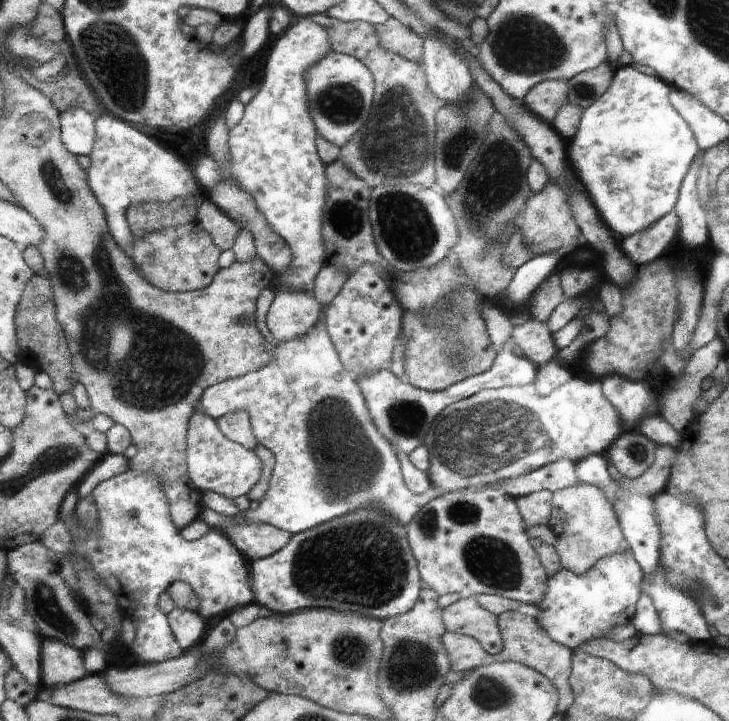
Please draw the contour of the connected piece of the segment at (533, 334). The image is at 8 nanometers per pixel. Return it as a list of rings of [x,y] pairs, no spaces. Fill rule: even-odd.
[[[537,315],[512,326],[511,336],[523,356],[537,367],[551,362],[558,352],[553,344],[553,334],[548,330],[546,322]]]

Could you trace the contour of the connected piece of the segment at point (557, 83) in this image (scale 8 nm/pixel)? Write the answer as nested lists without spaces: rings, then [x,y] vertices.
[[[546,80],[530,90],[522,106],[546,124],[552,125],[568,101],[569,84],[566,80]]]

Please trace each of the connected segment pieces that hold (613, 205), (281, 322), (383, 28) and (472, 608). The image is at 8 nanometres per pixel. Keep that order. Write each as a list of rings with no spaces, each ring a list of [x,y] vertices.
[[[617,65],[609,91],[582,110],[577,135],[567,141],[566,160],[576,172],[576,180],[614,234],[632,236],[652,226],[664,214],[673,212],[680,198],[681,185],[699,152],[692,128],[668,102],[668,90],[671,88],[657,75],[642,74],[632,65]]]
[[[277,291],[266,324],[276,340],[286,341],[305,335],[317,324],[320,312],[321,305],[310,293]]]
[[[390,17],[385,23],[374,26],[380,46],[386,52],[394,52],[405,59],[421,64],[423,58],[423,38],[415,34],[404,24],[400,24],[394,17]]]
[[[464,597],[442,608],[445,632],[460,632],[476,638],[484,651],[490,655],[500,654],[504,638],[498,629],[498,616],[484,610],[472,597]]]

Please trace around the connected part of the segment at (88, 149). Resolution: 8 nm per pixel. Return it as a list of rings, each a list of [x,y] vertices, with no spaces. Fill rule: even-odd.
[[[72,108],[61,112],[62,137],[66,147],[77,156],[94,152],[97,147],[97,121],[96,114],[88,112],[86,108]]]

